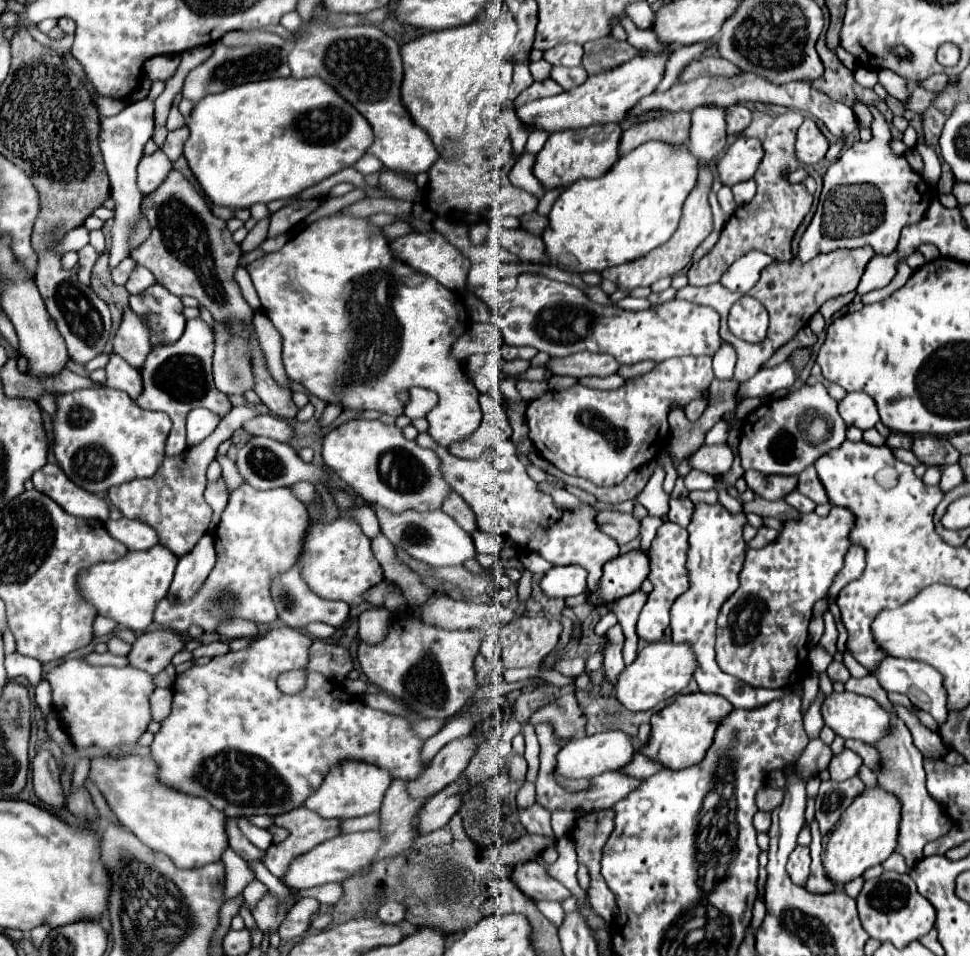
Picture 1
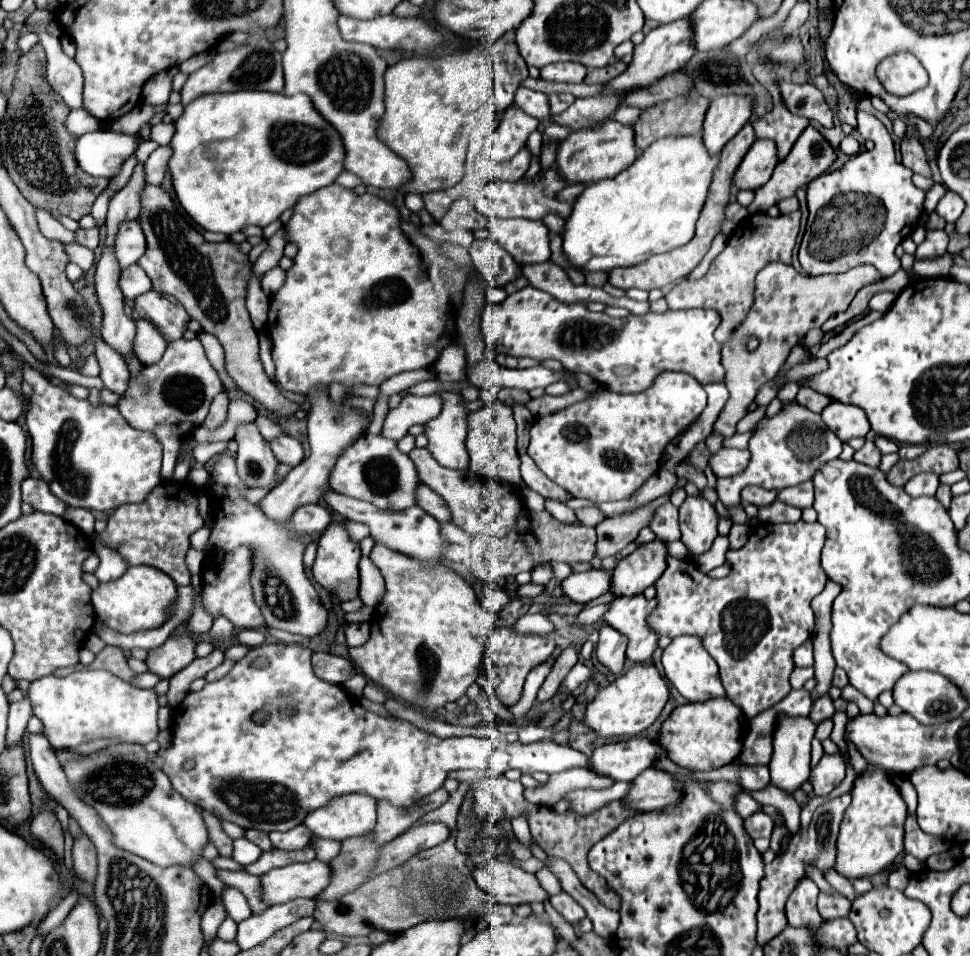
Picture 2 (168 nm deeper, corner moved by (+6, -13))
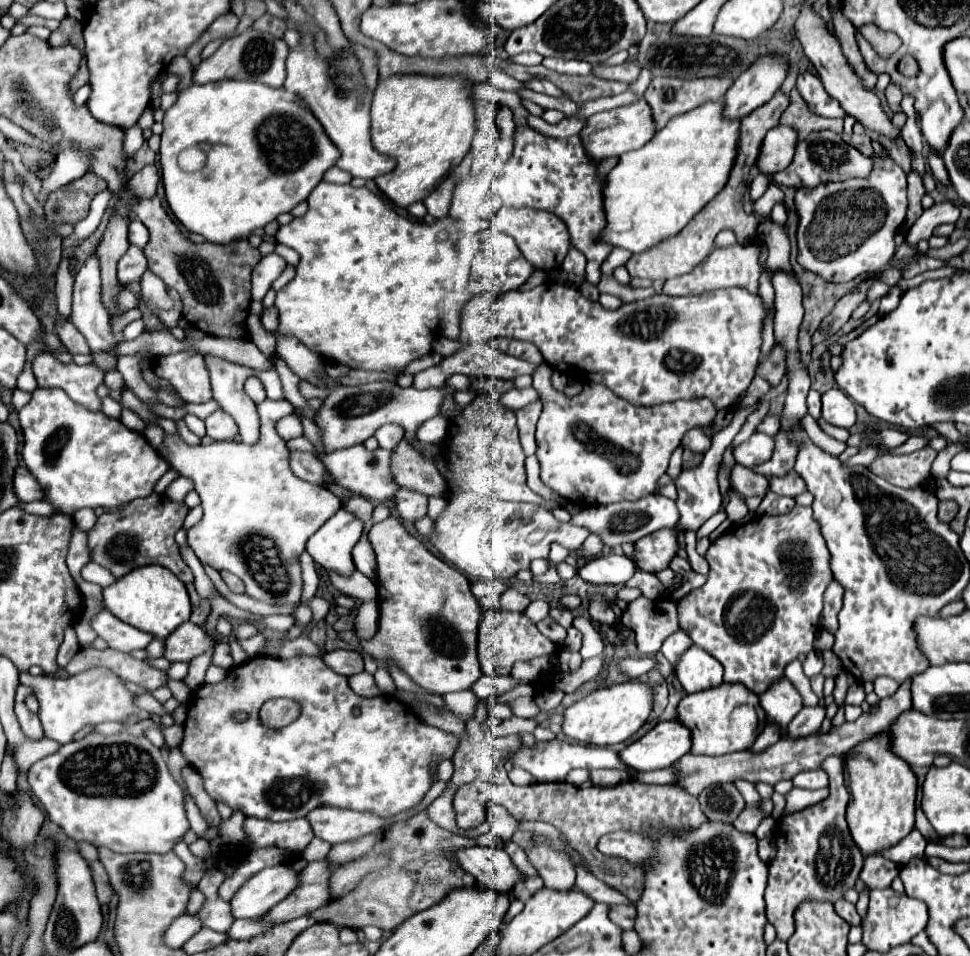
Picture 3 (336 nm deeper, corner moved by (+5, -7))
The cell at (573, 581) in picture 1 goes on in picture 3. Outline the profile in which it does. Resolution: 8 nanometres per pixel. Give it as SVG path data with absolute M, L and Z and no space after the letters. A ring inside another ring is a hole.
M608 554L584 564L578 570L578 576L588 584L626 584L634 572L636 566L630 558Z

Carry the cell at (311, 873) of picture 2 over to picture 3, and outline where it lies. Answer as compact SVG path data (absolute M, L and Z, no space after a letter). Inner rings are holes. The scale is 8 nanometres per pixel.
M286 864L270 866L254 874L230 900L234 918L254 918L274 908L298 886L298 872Z

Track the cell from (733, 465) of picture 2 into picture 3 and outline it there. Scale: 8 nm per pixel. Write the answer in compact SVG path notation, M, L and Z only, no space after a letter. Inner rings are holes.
M752 434L748 442L736 446L736 450L732 452L734 462L740 466L746 466L746 468L758 466L770 458L772 448L774 448L774 438L770 438L766 434Z

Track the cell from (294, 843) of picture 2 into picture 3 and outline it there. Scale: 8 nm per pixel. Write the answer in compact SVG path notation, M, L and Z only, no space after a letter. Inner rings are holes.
M246 818L244 832L250 836L248 848L262 846L278 846L286 850L304 850L314 838L312 826L306 818L290 820L290 822L270 822L258 818Z

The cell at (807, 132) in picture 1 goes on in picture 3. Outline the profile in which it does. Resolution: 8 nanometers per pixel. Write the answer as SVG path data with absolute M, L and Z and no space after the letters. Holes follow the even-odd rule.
M818 130L810 134L806 140L800 140L794 152L792 164L774 174L774 182L780 186L792 186L792 188L814 188L822 182L842 182L858 176L868 176L872 170L872 160L868 156L862 156L856 148L846 144L840 134L832 130Z

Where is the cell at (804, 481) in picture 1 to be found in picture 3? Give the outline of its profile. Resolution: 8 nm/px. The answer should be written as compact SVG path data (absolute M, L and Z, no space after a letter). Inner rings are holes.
M792 470L784 478L770 478L770 490L780 496L796 498L798 494L806 492L806 482Z

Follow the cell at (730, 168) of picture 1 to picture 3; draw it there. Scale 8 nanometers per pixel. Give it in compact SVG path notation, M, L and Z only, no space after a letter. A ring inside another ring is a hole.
M776 126L766 134L760 146L756 168L766 176L772 176L784 170L792 162L796 142L798 142L798 136L790 126Z

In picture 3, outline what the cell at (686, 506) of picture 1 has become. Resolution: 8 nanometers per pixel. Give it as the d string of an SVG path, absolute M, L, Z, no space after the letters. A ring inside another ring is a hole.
M650 494L636 502L618 502L618 504L608 504L608 506L586 508L586 510L574 514L570 522L576 526L584 526L590 532L598 532L602 536L602 542L608 548L618 548L624 542L636 542L642 536L656 532L660 528L676 528L678 520L680 520L680 514L676 510L674 500L660 496L660 494Z

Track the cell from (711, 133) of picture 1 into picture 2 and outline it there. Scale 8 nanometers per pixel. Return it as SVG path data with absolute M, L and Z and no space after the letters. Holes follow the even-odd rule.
M719 96L711 102L705 122L703 122L703 140L709 152L719 154L725 142L729 142L751 118L753 98L751 96Z

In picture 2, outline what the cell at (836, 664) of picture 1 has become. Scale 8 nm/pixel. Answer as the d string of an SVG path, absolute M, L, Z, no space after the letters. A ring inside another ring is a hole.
M825 694L825 696L821 696L819 700L815 700L815 704L813 704L813 708L811 708L809 718L813 720L813 724L819 724L819 722L823 722L823 720L833 718L833 714L835 714L833 700L829 698L829 694Z

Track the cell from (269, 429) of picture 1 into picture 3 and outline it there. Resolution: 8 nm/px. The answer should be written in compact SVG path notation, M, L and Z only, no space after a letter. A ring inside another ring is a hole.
M290 450L290 468L298 478L314 484L322 484L322 476L326 472L316 454L300 450Z

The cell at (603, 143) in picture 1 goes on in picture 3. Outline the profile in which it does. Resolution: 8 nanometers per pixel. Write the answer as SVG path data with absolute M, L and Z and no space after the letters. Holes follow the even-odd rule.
M640 98L636 104L622 106L622 108L608 110L608 112L598 112L598 114L590 116L580 132L580 138L582 138L582 146L584 146L586 154L590 156L590 160L602 162L606 158L622 156L624 152L642 148L654 136L654 132L656 130L654 130L654 122L650 116L650 106L646 104L644 98Z

